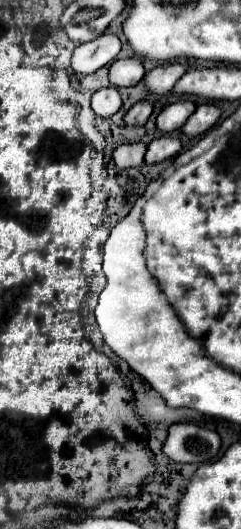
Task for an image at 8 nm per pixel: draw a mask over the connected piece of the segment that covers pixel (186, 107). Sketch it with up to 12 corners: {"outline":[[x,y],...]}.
{"outline":[[189,100],[165,106],[157,116],[161,132],[179,130],[193,114]]}

